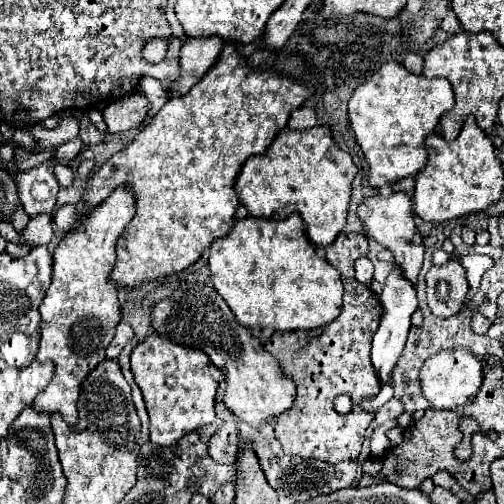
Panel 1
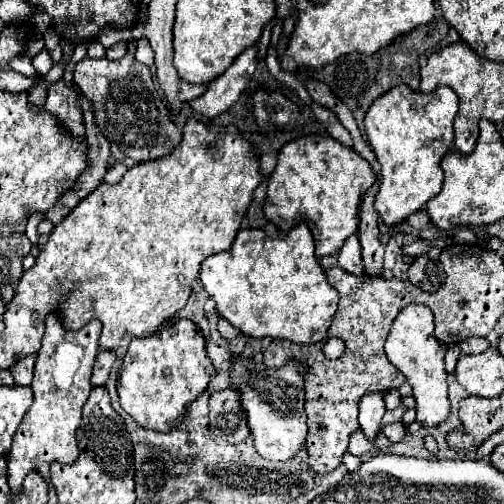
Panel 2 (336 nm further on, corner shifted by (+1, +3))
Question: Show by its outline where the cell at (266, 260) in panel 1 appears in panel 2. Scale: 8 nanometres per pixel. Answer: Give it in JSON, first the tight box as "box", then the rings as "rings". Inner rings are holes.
{"box":[201,223,339,345],"rings":[[[305,223],[273,237],[263,229],[241,229],[229,251],[201,263],[201,283],[217,303],[217,313],[243,335],[287,339],[297,345],[319,343],[329,331],[339,295],[327,283],[313,251],[313,235]]]}

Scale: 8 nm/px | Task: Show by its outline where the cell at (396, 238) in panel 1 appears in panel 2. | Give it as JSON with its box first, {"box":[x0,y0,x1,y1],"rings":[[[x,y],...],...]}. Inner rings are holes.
{"box":[385,307,451,427],"rings":[[[405,307],[397,319],[391,325],[389,337],[385,339],[385,355],[387,359],[407,377],[409,385],[413,387],[413,397],[417,401],[417,421],[423,423],[423,427],[435,427],[441,425],[443,421],[447,421],[449,413],[451,413],[451,403],[447,397],[447,373],[445,373],[445,365],[443,365],[443,357],[447,353],[447,345],[439,345],[439,341],[433,335],[433,313],[429,307]]]}

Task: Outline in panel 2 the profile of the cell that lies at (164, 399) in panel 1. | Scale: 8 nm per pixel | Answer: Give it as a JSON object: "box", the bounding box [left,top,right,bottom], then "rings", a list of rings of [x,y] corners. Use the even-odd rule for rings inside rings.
{"box":[119,319,215,433],"rings":[[[181,319],[171,325],[163,325],[157,333],[149,337],[135,337],[123,357],[123,365],[119,371],[119,403],[121,407],[137,421],[139,427],[153,429],[153,431],[163,431],[167,433],[177,425],[177,421],[185,415],[187,407],[207,389],[209,379],[215,375],[213,363],[205,353],[205,337],[199,331],[199,327],[189,321]]]}

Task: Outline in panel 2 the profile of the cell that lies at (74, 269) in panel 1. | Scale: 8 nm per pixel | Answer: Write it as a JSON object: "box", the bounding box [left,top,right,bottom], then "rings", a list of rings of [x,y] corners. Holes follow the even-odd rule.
{"box":[7,315,101,495],"rings":[[[49,315],[45,325],[47,331],[37,353],[35,377],[31,383],[33,405],[23,417],[23,423],[19,425],[7,457],[7,483],[11,487],[11,495],[17,495],[21,491],[25,475],[37,471],[39,467],[43,467],[43,463],[49,465],[59,461],[63,465],[71,465],[79,457],[77,429],[81,425],[81,409],[91,391],[89,379],[95,355],[99,353],[97,341],[101,335],[101,323],[93,319],[79,331],[65,331],[65,327],[59,323],[59,317]]]}

